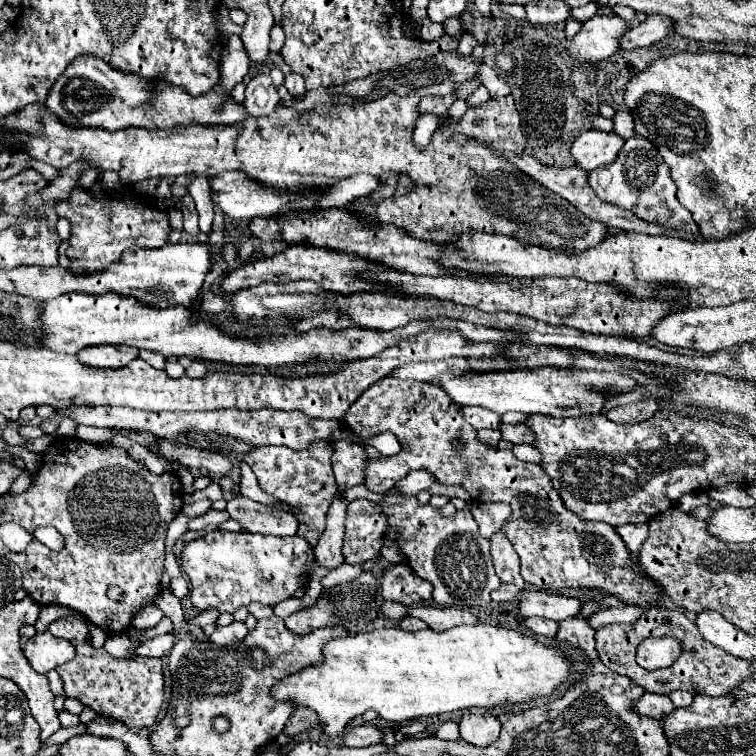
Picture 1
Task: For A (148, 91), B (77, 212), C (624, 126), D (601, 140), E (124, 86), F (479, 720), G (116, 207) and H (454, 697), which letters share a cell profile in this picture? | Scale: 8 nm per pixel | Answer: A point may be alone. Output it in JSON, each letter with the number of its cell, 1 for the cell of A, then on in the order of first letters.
{"A":1,"B":2,"C":3,"D":4,"E":1,"F":5,"G":2,"H":6}

